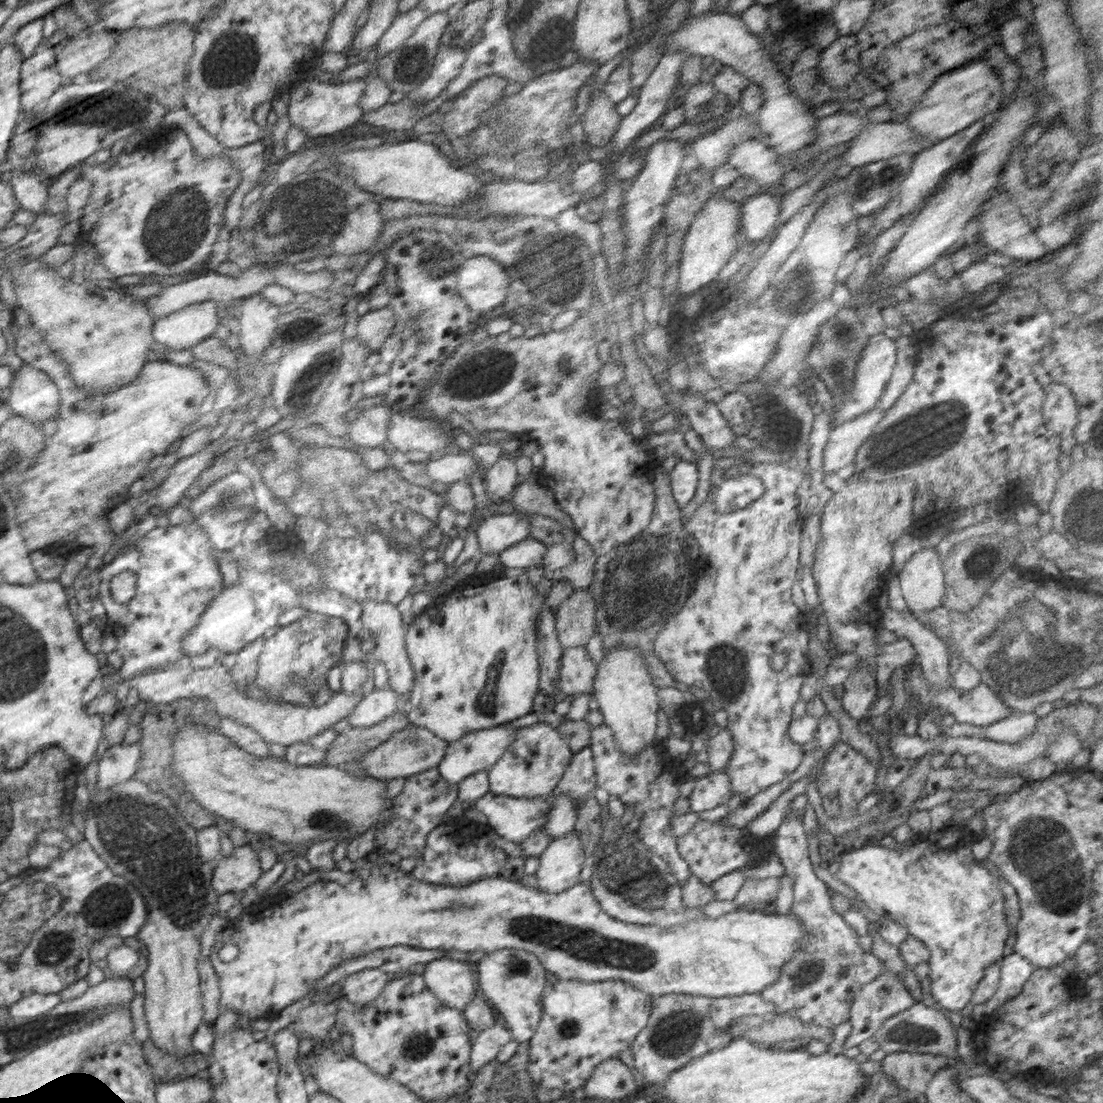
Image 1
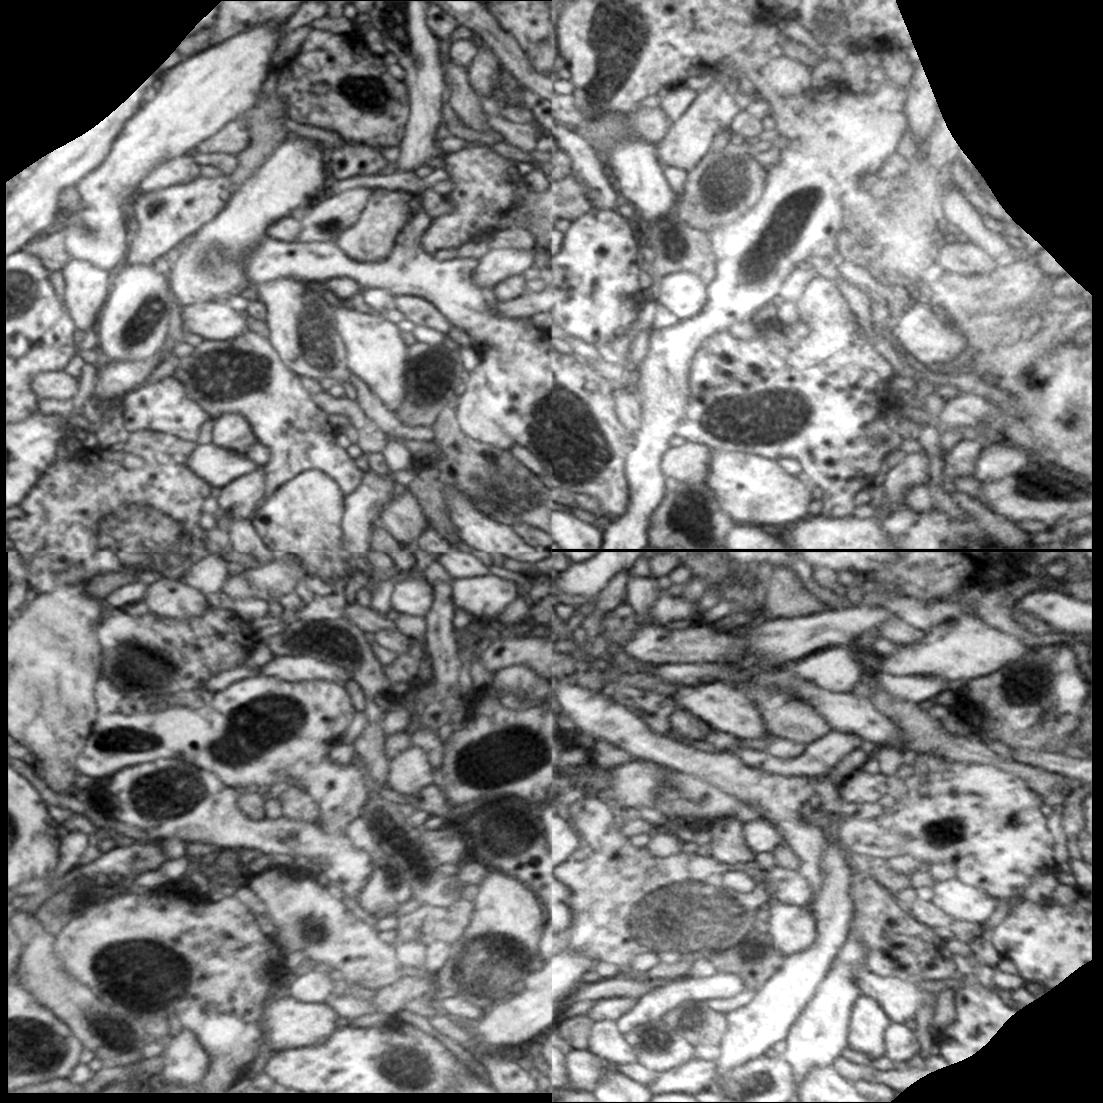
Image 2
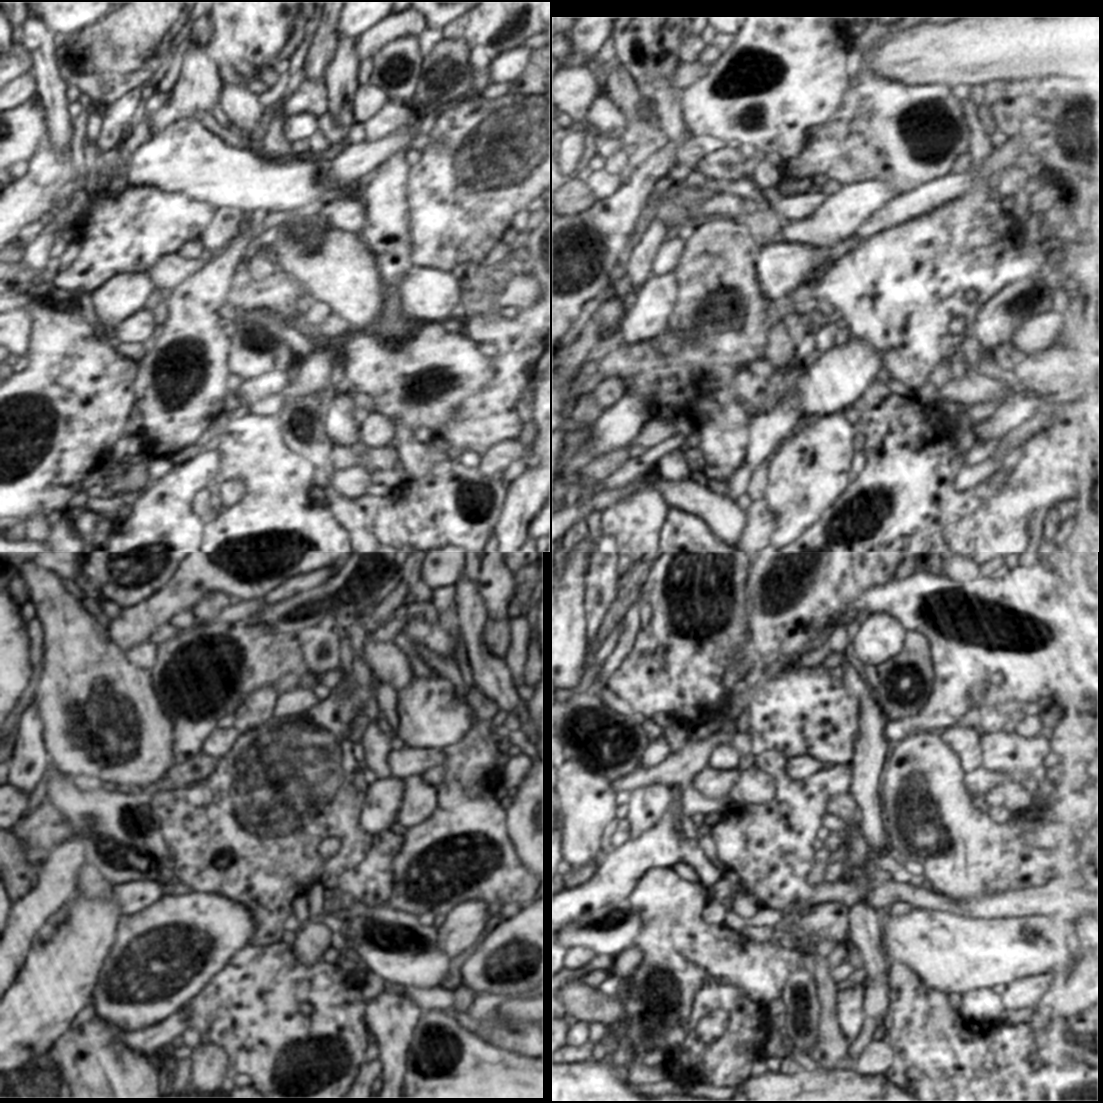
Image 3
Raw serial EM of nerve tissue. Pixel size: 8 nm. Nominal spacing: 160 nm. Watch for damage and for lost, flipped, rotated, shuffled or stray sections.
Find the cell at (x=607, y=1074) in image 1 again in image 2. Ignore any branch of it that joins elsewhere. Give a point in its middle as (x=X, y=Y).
(x=180, y=169)

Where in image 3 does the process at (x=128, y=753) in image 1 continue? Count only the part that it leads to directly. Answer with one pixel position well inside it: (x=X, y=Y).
(x=8, y=804)

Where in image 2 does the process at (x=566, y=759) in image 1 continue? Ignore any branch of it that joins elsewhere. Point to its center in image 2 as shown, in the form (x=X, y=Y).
(x=245, y=374)

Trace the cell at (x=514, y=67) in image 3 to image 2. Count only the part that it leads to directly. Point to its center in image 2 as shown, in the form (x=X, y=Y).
(x=652, y=1005)

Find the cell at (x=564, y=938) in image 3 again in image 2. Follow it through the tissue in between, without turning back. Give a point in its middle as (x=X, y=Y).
(x=328, y=218)

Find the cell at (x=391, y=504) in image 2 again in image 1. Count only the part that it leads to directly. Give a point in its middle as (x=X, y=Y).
(x=576, y=620)

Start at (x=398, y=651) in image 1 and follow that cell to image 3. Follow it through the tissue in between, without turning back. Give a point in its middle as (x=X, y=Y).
(x=377, y=744)

